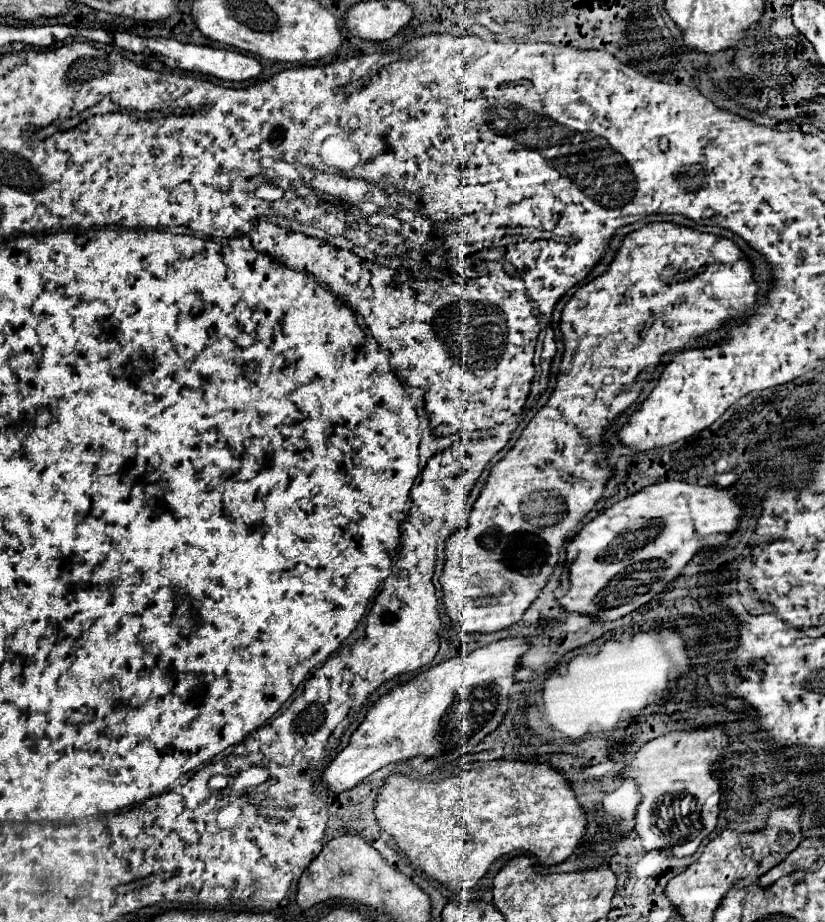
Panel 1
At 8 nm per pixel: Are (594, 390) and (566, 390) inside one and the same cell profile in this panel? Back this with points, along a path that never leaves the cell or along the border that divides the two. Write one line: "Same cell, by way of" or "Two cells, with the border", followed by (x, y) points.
Same cell, by way of (580, 391)

